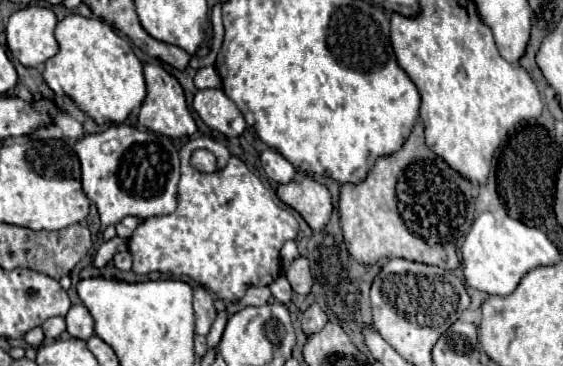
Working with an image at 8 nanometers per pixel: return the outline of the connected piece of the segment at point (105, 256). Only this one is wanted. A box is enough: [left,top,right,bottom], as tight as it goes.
[93,237,127,267]

